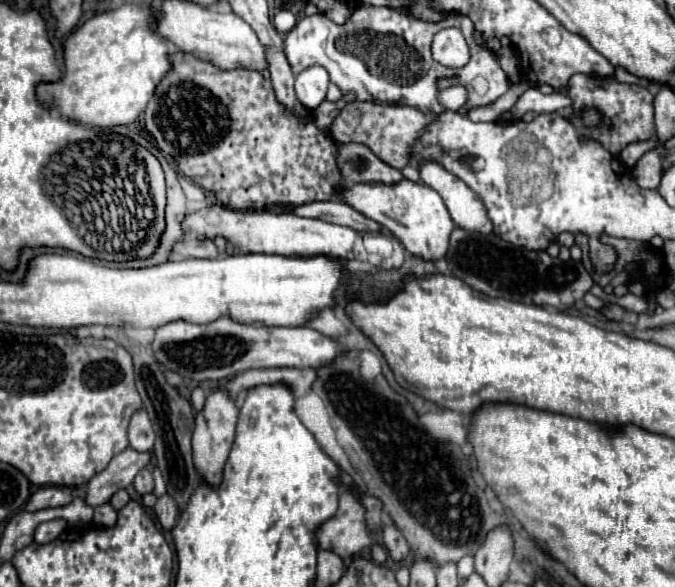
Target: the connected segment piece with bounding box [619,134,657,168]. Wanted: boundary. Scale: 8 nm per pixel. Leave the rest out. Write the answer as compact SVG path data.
M653 134L653 138L647 140L647 142L641 142L641 144L629 144L627 148L623 148L621 154L619 154L619 158L623 160L623 164L625 164L627 168L633 168L635 162L637 162L647 150L655 148L655 144L657 144L657 136Z

